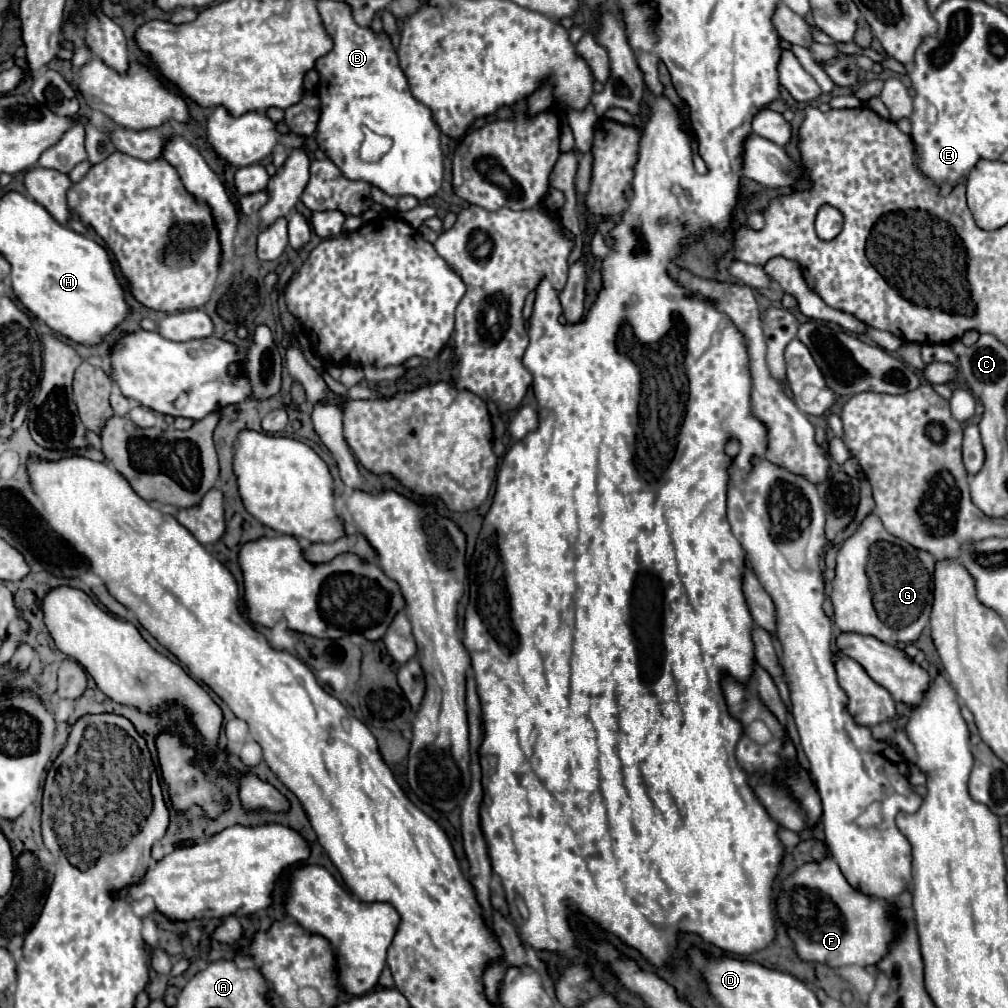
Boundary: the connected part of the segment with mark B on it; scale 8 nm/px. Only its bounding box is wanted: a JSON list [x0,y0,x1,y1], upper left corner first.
[315,1,443,201]

